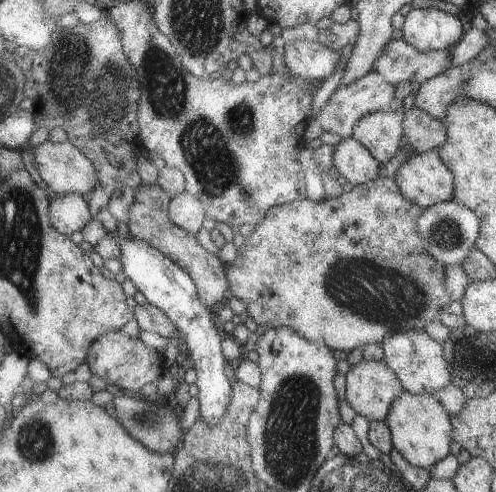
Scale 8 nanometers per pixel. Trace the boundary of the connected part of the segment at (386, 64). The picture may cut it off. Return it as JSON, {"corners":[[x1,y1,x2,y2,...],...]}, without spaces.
{"corners":[[403,37,387,44,384,53,376,60,374,71,384,74,392,85,410,82,422,86,428,80,454,67,452,47,424,52,408,44]]}

